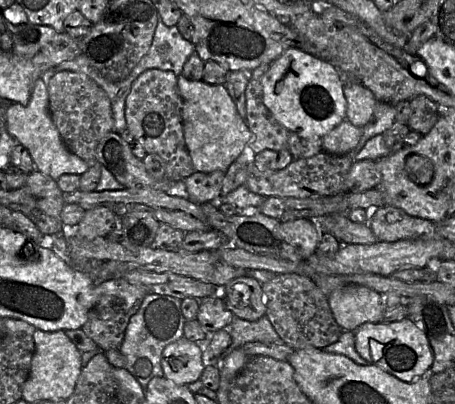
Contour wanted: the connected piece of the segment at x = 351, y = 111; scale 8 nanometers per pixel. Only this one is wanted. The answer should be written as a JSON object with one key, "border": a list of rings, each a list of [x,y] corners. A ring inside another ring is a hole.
{"border":[[[346,79],[343,93],[346,100],[345,119],[352,125],[363,128],[373,114],[377,102],[374,95],[353,79]]]}

